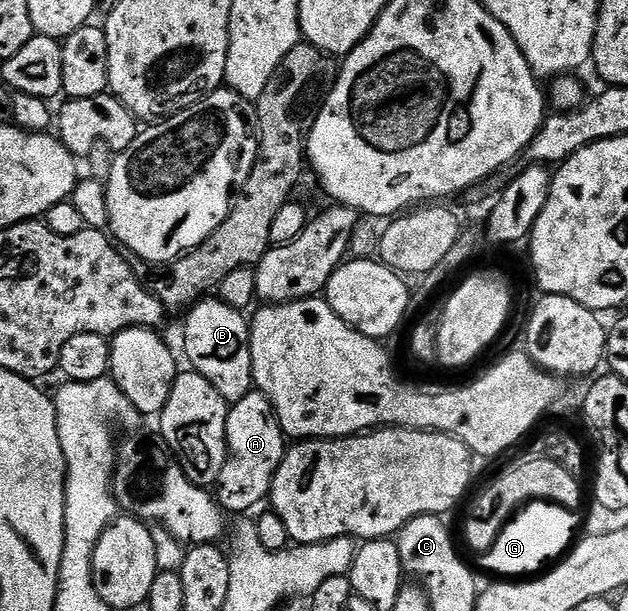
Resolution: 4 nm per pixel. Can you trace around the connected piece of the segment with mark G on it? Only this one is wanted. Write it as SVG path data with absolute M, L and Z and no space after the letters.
M529 497L517 504L519 511L513 511L513 515L505 519L503 527L497 528L497 533L491 541L493 545L485 559L485 565L493 572L503 573L499 575L506 575L511 579L538 574L548 563L562 558L576 540L575 532L579 529L581 515L581 505L563 505L561 509L551 509L549 499Z

